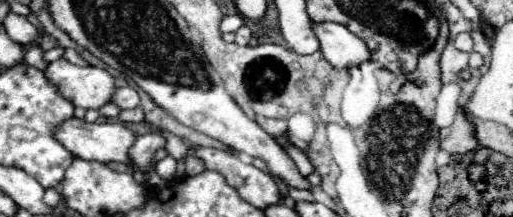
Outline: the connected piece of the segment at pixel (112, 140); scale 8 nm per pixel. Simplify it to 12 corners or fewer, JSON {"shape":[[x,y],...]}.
{"shape":[[64,121],[56,139],[80,159],[120,161],[136,133],[124,123]]}

